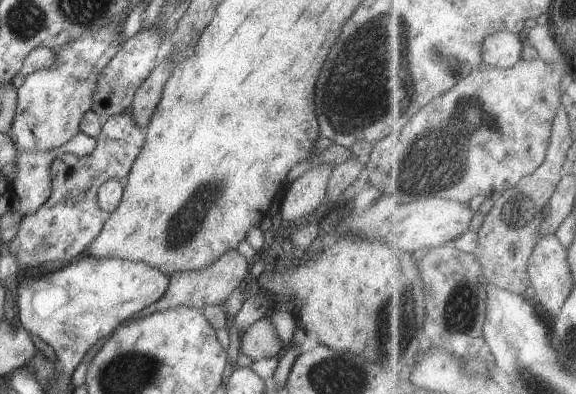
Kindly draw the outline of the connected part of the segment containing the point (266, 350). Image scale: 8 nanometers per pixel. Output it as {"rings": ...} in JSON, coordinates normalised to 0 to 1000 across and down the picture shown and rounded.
{"rings":[[[455,802],[417,850],[417,896],[441,914],[484,906],[493,876],[467,805]]]}

